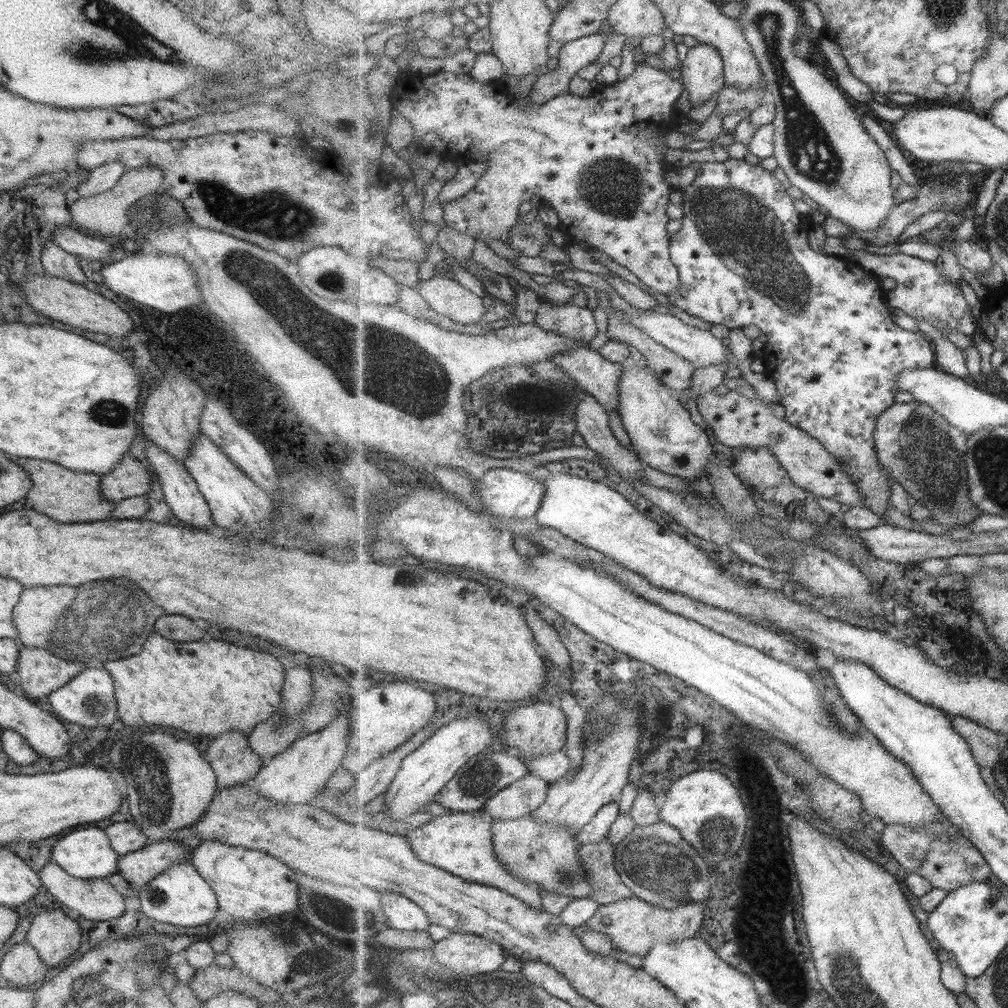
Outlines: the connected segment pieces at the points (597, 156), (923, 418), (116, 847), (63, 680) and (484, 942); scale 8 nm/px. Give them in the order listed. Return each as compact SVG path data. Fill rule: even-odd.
M645 62L626 82L608 86L599 95L560 95L540 106L533 105L532 95L518 99L468 74L440 72L437 75L406 77L389 84L396 88L386 90L386 106L395 108L411 122L419 150L434 150L443 159L454 162L463 160L464 154L470 152L470 163L472 160L489 162L485 175L472 192L458 201L444 204L444 224L470 236L495 238L508 245L521 219L520 208L528 200L536 202L544 198L557 212L565 230L578 240L605 252L646 285L664 295L681 289L683 276L672 258L672 235L668 228L672 221L668 216L668 206L675 187L668 185L664 176L670 169L677 169L666 162L666 150L669 148L666 136L679 130L676 102L684 94L684 81L680 82ZM660 137L664 150L652 143L654 138Z
M902 402L888 409L876 427L876 448L883 466L891 471L892 477L900 483L905 490L918 501L918 505L925 505L931 512L930 520L937 522L948 529L958 529L975 522L982 516L984 510L977 505L971 497L970 474L968 474L968 439L970 435L951 424L944 414L940 414L934 406L924 402Z
M116 822L112 826L104 826L104 829L112 850L120 856L140 850L149 844L148 838L145 838L140 829L130 822Z
M19 647L17 673L20 686L33 701L62 688L86 667L82 661L60 658L48 649Z
M452 932L434 947L436 960L456 974L486 974L500 970L508 952L498 944L474 933Z

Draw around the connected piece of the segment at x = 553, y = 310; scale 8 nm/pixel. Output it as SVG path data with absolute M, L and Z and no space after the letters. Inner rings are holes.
M545 300L541 303L535 322L546 330L582 339L587 344L598 336L594 311L569 303L557 304Z

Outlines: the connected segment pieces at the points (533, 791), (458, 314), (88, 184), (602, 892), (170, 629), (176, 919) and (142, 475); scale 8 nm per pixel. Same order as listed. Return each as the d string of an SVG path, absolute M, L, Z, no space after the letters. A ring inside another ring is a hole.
M531 773L491 798L484 809L495 820L518 820L536 812L546 802L550 789L547 780Z
M436 274L421 281L418 290L434 310L460 324L471 325L486 314L484 297L464 288L451 277Z
M106 162L93 168L88 178L79 185L78 192L81 197L90 198L110 190L118 179L126 172L123 162Z
M609 838L583 847L580 856L581 865L588 872L588 881L594 887L591 896L594 901L605 906L636 897L617 869L617 851Z
M162 616L155 622L155 632L178 642L198 641L207 637L207 631L194 624L193 619L186 616Z
M191 858L171 864L162 874L149 882L146 892L140 890L141 912L152 921L174 926L200 926L210 923L219 910L218 898L212 888L200 877Z
M126 454L112 472L100 478L103 495L114 504L133 496L148 494L152 476L135 456Z

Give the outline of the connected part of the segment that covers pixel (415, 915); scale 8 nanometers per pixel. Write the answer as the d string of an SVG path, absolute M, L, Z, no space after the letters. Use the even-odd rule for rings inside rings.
M388 891L382 893L389 925L398 930L428 931L432 926L428 914L410 898Z

